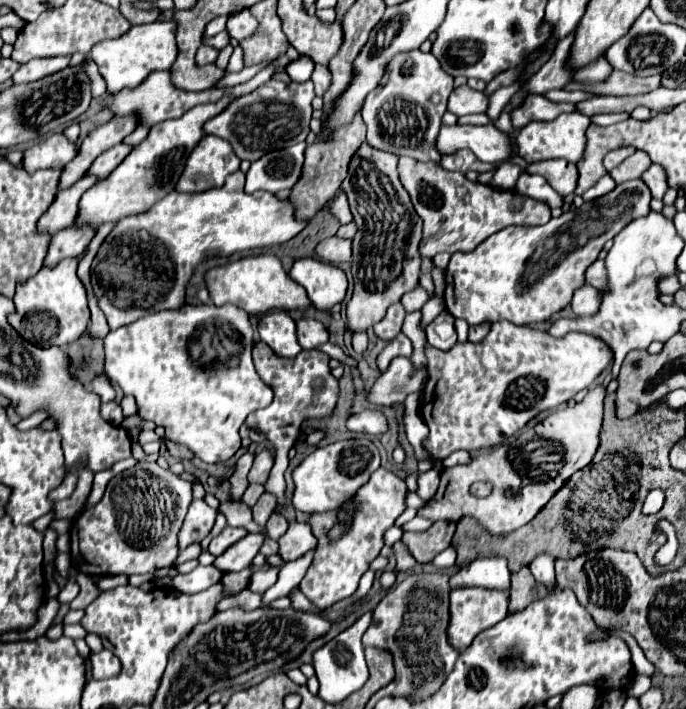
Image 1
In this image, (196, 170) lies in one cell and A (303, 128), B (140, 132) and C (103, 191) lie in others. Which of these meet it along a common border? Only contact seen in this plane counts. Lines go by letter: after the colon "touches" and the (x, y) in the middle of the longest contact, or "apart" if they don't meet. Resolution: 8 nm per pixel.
A: touches (227, 142)
B: apart
C: touches (187, 161)

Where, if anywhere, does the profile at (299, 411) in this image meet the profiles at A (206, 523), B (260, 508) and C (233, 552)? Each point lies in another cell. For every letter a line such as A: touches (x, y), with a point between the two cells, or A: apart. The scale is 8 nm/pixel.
A: apart
B: touches (273, 494)
C: apart

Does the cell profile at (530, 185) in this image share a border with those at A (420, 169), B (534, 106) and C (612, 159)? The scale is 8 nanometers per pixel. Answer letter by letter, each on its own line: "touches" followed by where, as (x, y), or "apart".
A: touches (532, 198)
B: apart
C: apart

